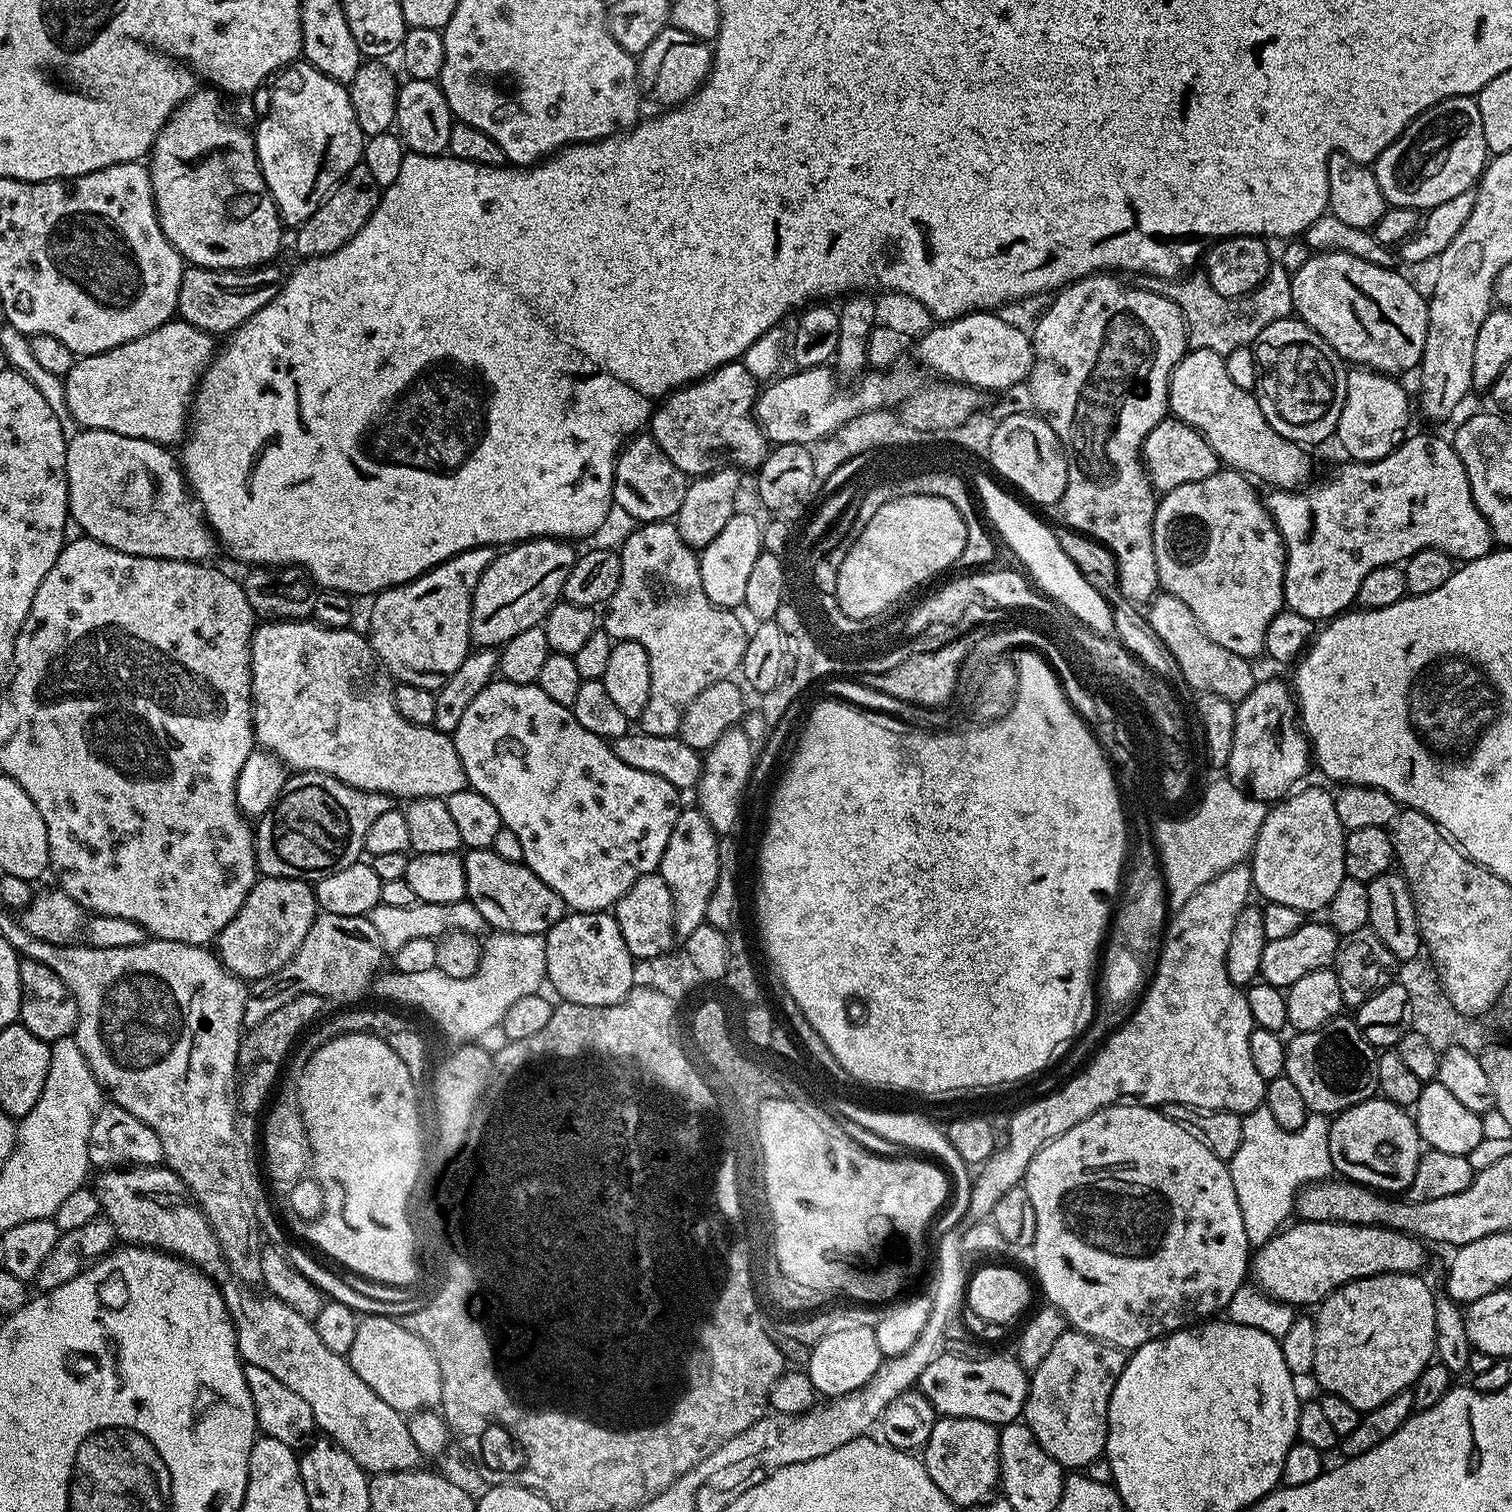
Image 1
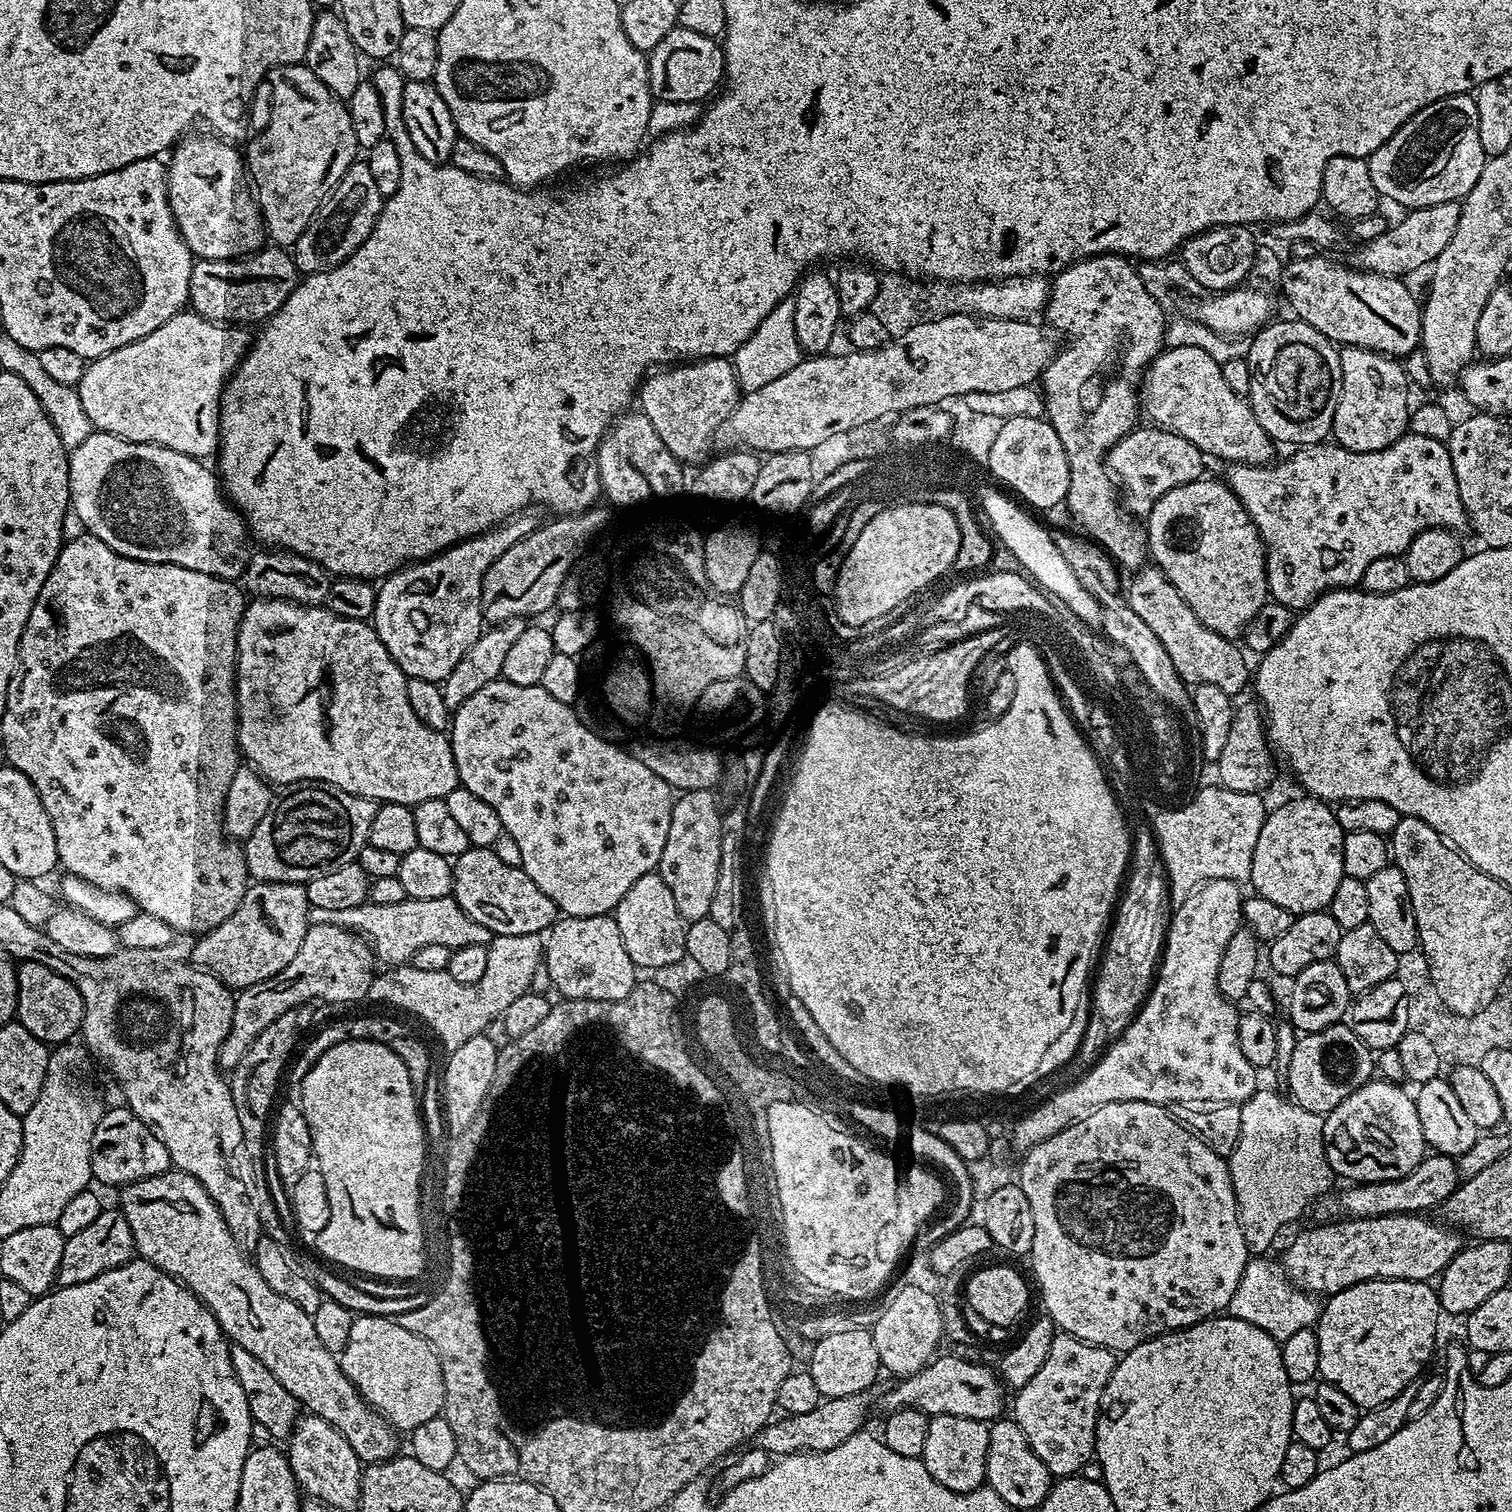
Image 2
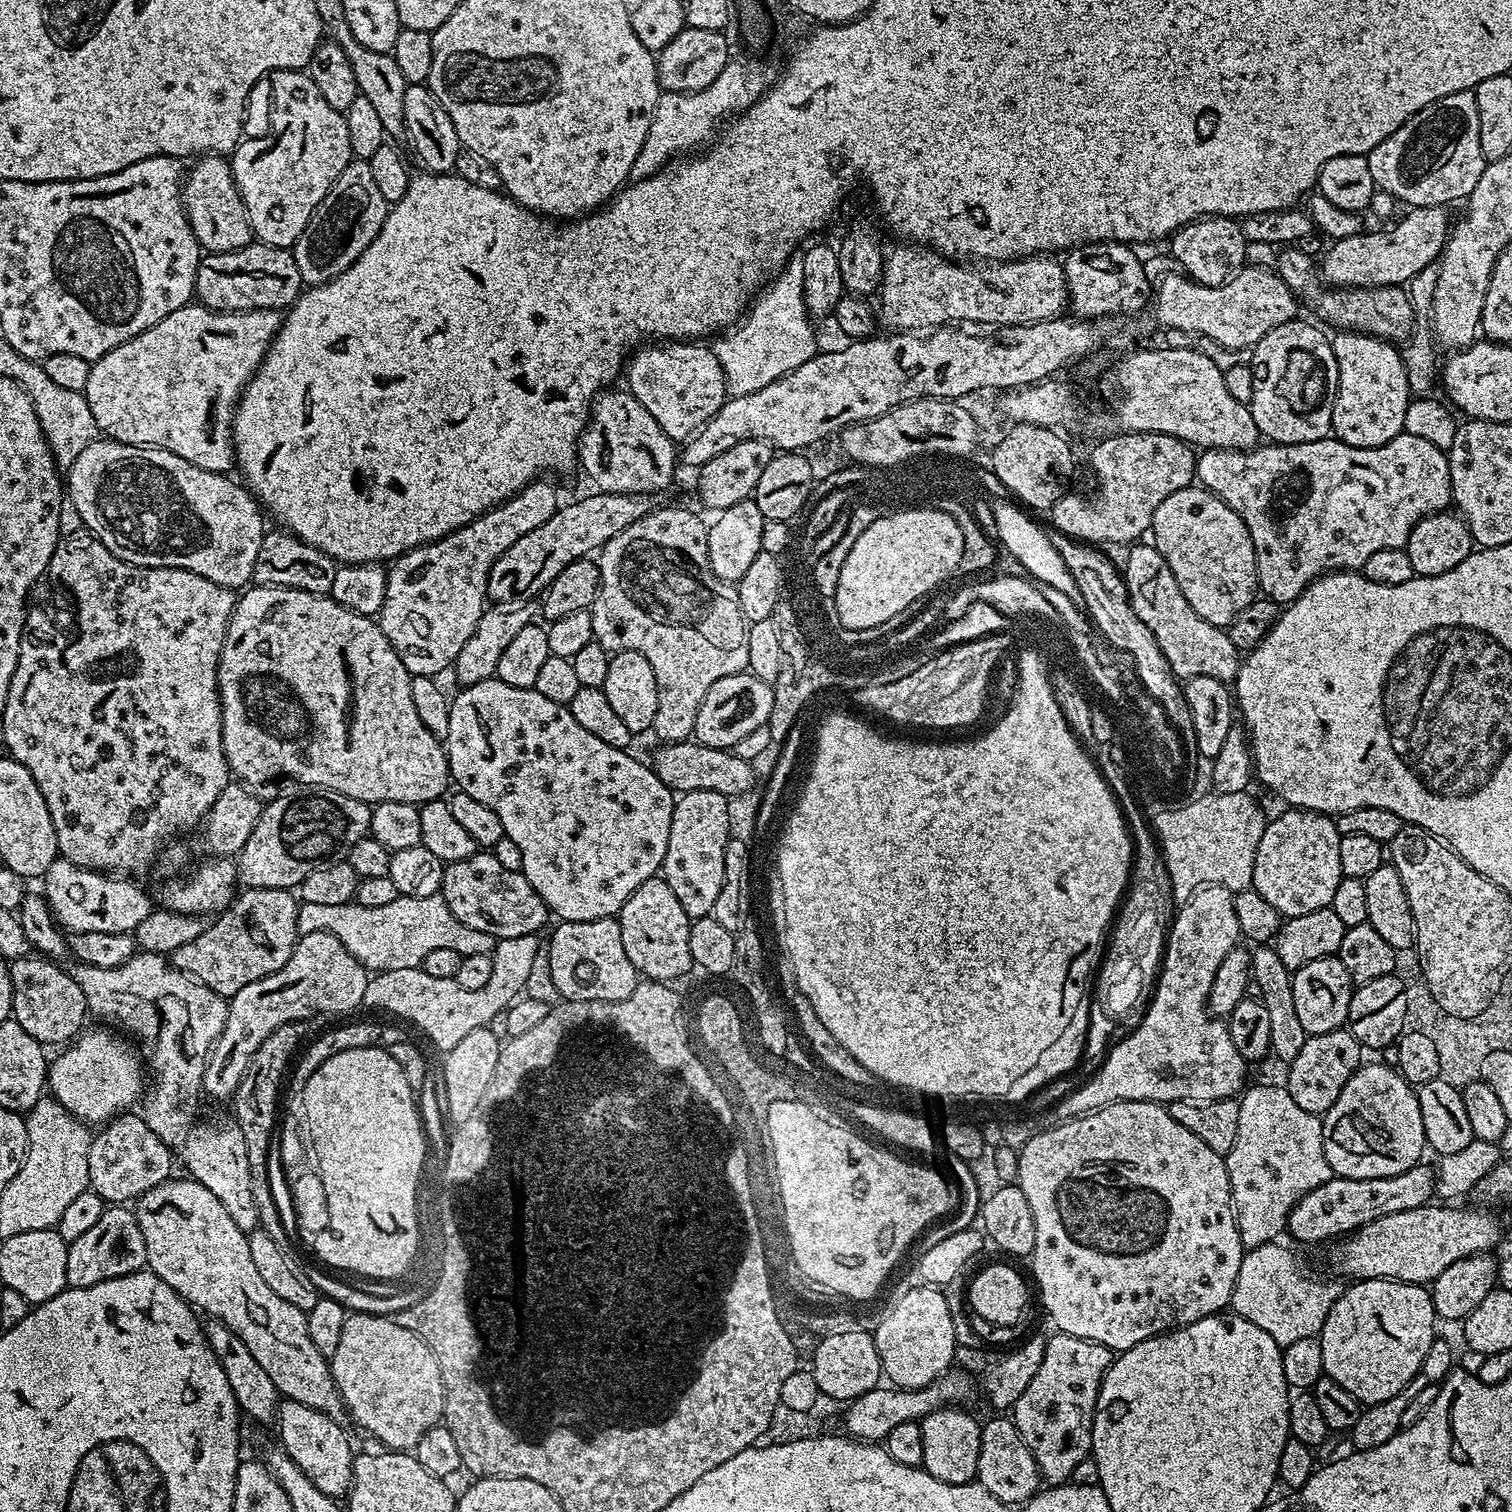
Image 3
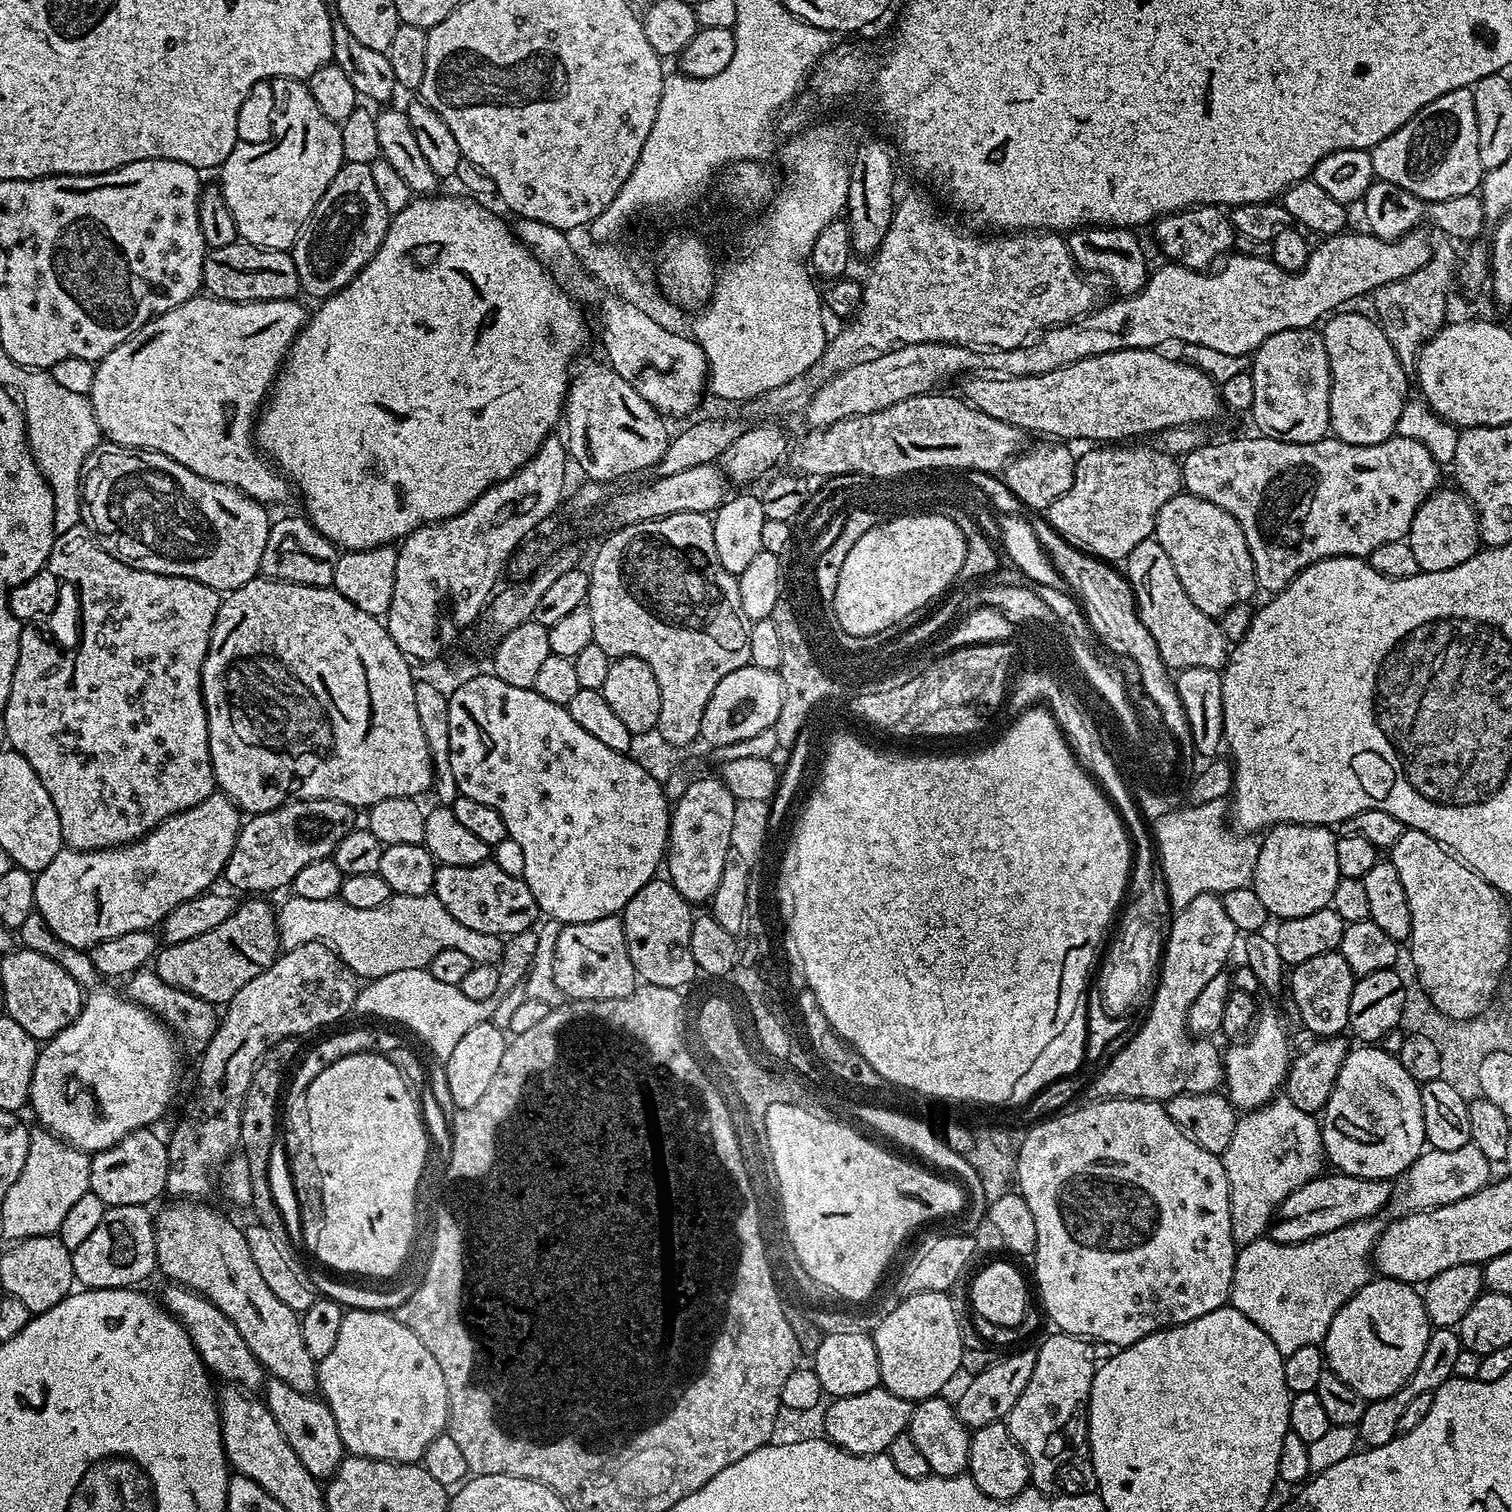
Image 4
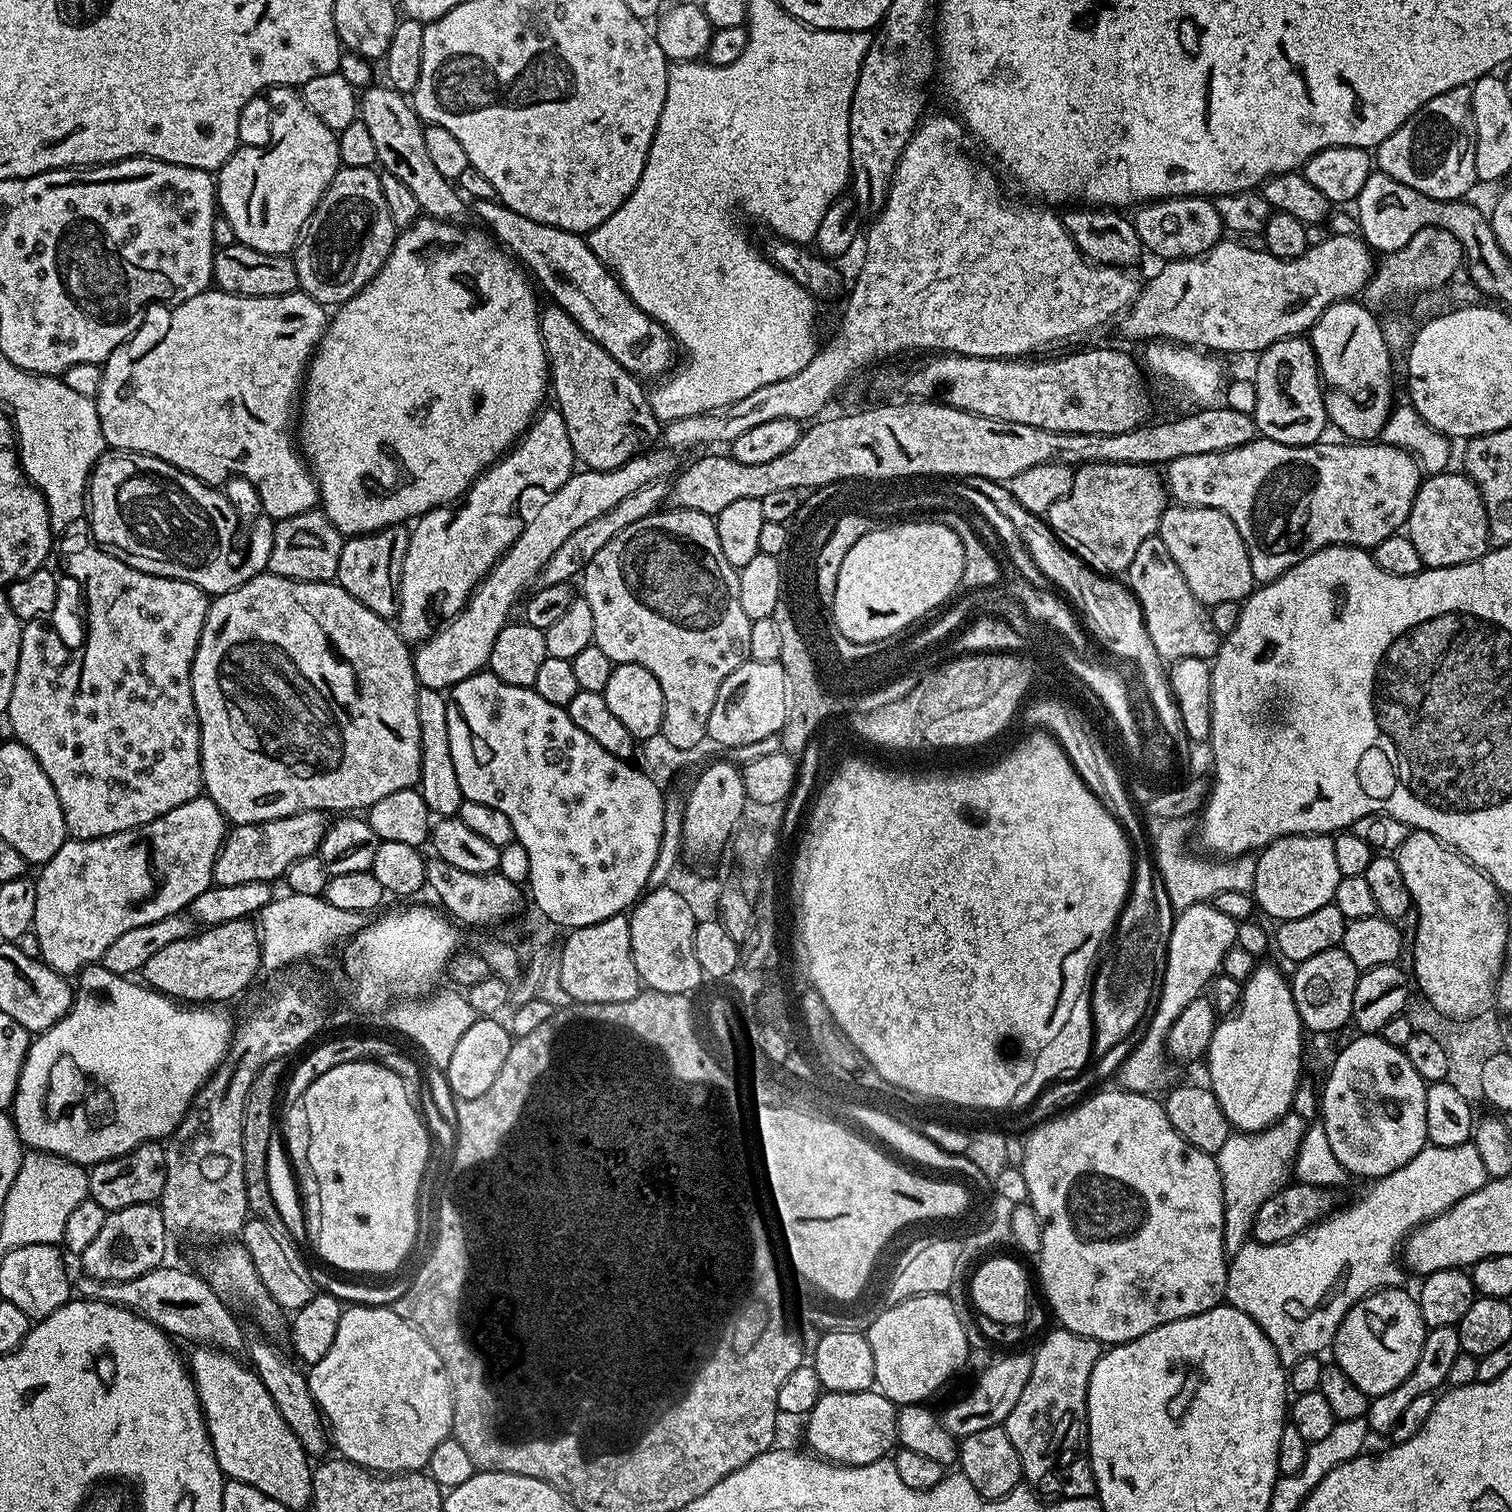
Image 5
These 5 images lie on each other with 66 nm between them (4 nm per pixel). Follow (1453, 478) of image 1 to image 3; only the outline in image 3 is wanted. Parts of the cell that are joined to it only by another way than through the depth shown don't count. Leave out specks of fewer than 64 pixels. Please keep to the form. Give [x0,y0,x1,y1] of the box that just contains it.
[1196,431,1452,606]

